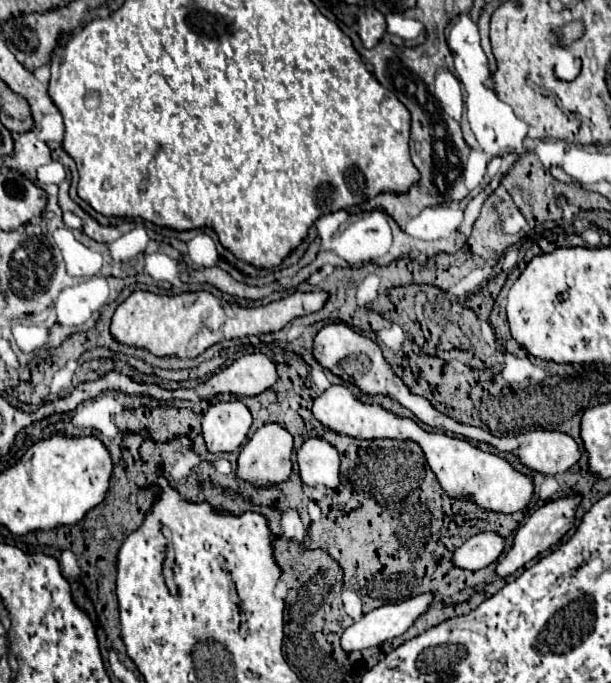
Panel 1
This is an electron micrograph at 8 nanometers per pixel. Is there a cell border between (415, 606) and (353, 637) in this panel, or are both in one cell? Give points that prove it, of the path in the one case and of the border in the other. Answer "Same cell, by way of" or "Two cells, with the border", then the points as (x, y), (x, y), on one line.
Same cell, by way of (384, 626)

